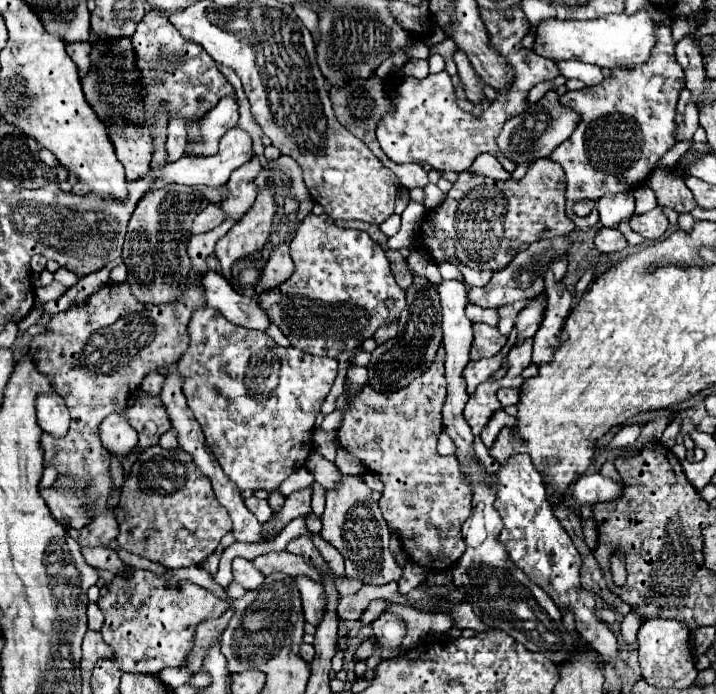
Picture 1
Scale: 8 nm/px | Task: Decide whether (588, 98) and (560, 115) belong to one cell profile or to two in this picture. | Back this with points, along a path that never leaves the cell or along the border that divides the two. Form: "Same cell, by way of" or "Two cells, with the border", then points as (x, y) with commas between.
Two cells, with the border (550, 157), (550, 154), (564, 140), (569, 139), (581, 120), (581, 114), (569, 106), (564, 106), (560, 96)

